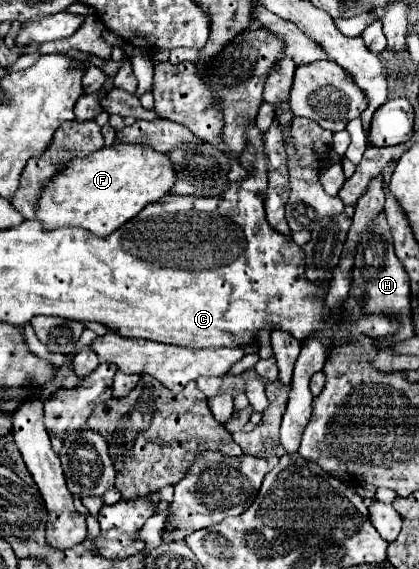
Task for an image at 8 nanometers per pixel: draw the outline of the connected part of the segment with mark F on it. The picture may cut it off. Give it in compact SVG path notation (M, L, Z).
M127 143L103 147L87 157L71 159L61 173L51 177L43 185L41 197L37 199L35 219L41 221L45 231L53 231L59 227L83 227L97 237L107 237L123 223L127 223L131 217L135 217L147 203L155 203L161 197L165 197L173 187L173 183L175 183L175 171L165 153L157 153L145 145L127 145Z

